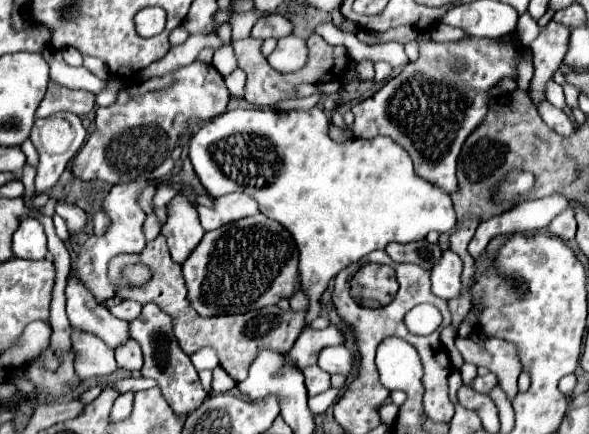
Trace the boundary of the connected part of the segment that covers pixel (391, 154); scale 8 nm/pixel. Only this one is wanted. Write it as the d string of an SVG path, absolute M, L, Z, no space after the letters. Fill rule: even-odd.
M317 107L309 111L231 109L199 127L189 141L189 159L201 185L213 199L231 191L255 195L261 213L291 231L301 253L301 287L309 297L307 325L319 315L319 297L327 289L329 279L341 269L357 263L371 251L385 249L391 241L411 243L425 239L429 231L445 233L455 227L451 197L415 173L411 157L403 147L387 137L335 143L327 135L327 115Z

